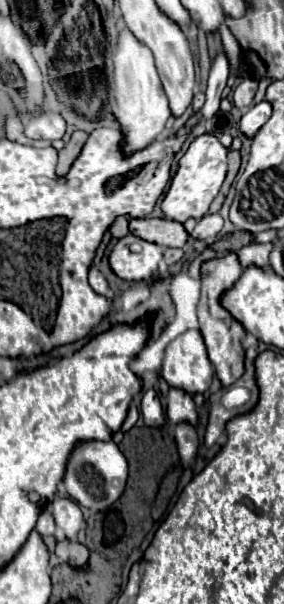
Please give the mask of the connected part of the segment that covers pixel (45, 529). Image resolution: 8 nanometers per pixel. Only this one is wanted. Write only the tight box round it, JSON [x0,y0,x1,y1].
[36,506,56,536]

